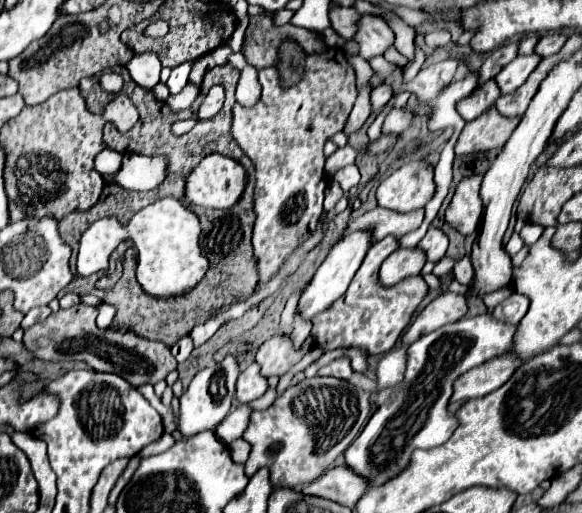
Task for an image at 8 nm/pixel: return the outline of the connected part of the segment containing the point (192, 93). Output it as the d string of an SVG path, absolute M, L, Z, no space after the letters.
M186 83L186 87L176 95L176 99L168 99L166 103L170 105L170 109L178 111L178 109L188 109L198 93L198 85L196 83Z

